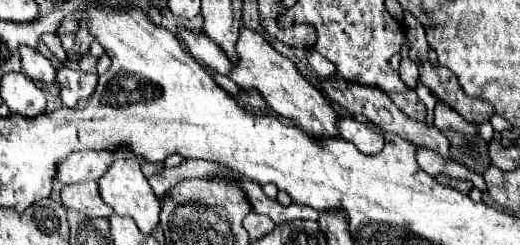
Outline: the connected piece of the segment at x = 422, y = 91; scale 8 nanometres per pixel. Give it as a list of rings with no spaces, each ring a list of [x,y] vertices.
[[[418,80],[414,89],[418,97],[420,97],[420,100],[426,105],[426,125],[431,126],[433,124],[434,107],[438,99],[420,80]]]

